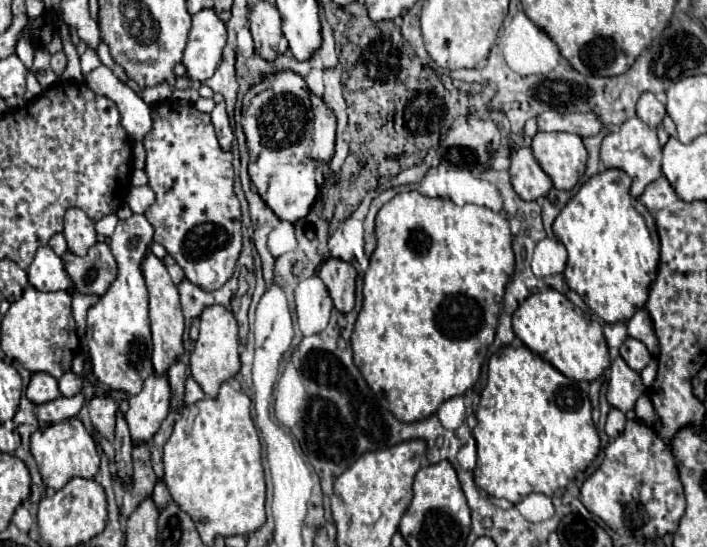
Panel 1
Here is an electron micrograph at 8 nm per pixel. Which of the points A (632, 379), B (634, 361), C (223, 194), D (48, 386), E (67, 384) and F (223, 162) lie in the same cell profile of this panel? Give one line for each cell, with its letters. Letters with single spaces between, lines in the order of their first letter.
A
B
C F
D
E

